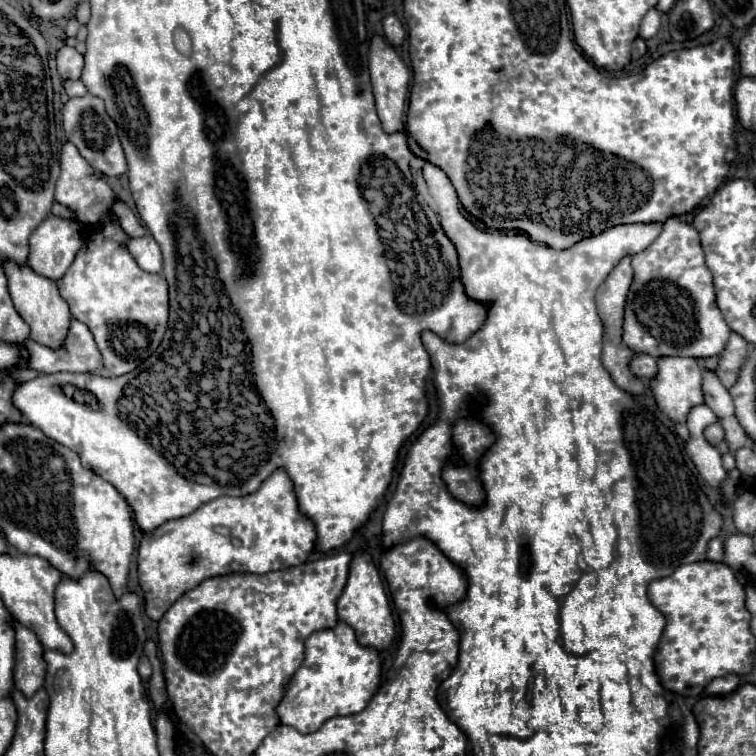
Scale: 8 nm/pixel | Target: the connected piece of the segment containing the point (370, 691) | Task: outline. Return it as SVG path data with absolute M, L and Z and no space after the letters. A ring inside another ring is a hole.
M338 621L336 627L316 631L304 641L304 661L288 681L276 713L282 725L290 725L300 733L312 733L336 715L360 713L378 691L378 685L378 651L360 647L354 637L354 629L344 621Z

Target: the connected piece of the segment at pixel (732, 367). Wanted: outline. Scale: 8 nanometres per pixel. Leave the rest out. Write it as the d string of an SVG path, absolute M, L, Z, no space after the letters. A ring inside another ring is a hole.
M736 331L730 333L728 345L724 347L724 353L720 355L718 367L716 367L716 375L720 377L720 381L726 389L730 389L736 383L740 365L744 365L744 361L748 361L750 349L752 349L752 345L748 341L744 341L744 337L740 337L740 333L736 333Z

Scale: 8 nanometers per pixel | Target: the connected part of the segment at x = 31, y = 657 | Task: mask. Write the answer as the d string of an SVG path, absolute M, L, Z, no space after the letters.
M14 623L16 629L16 665L14 665L14 685L26 697L32 697L44 683L46 675L46 661L44 661L44 647L40 645L38 637Z

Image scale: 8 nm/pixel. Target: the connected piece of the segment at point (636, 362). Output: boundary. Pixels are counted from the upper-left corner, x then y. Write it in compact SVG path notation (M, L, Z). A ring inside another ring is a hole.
M634 353L632 361L630 361L630 369L636 377L654 377L656 373L656 359L654 357L648 357L646 353Z

